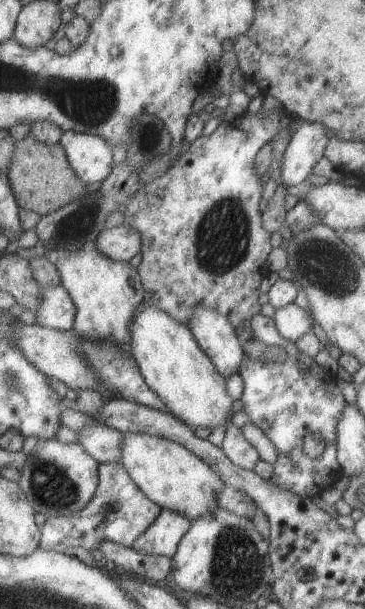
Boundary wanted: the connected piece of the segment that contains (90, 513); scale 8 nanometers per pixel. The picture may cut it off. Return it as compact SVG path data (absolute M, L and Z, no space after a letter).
M101 463L97 467L98 483L94 490L92 499L74 515L71 516L50 516L45 518L41 531L39 548L43 550L54 550L61 552L66 547L82 547L87 551L91 548L98 549L101 541L108 540L118 545L130 548L132 542L152 523L161 511L161 507L150 501L135 483L131 481L126 470L119 464Z

